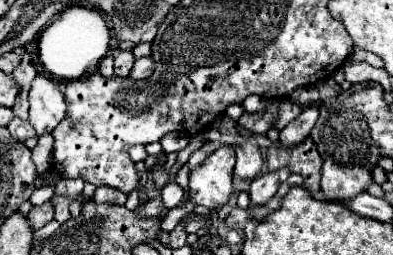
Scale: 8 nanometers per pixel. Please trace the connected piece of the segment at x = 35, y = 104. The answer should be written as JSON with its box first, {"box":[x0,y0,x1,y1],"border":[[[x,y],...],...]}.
{"box":[29,74,67,134],"border":[[[37,74],[29,90],[29,122],[37,134],[49,134],[63,120],[67,112],[67,102],[63,94],[63,84],[47,74]]]}

